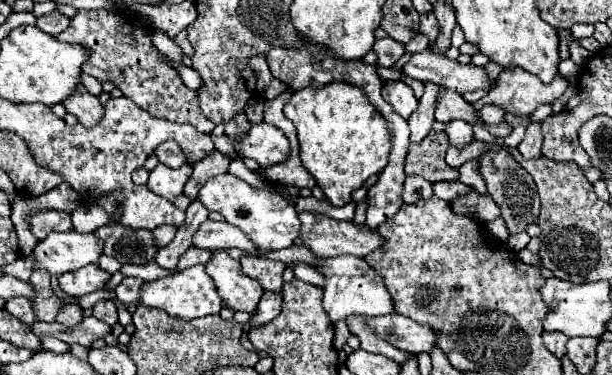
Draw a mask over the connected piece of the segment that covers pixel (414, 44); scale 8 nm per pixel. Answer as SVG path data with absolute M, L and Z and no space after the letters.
M421 33L415 39L411 39L409 43L405 43L405 51L409 51L409 53L419 53L419 51L425 51L427 47L429 47L429 41Z

